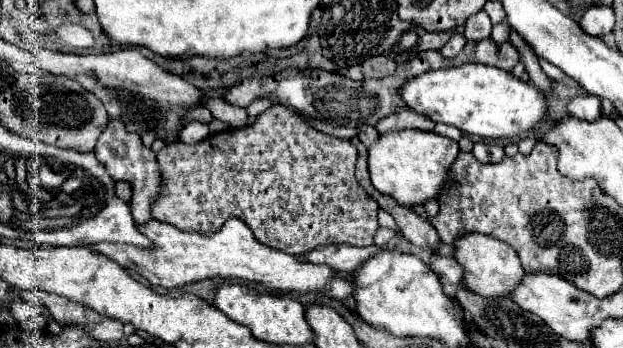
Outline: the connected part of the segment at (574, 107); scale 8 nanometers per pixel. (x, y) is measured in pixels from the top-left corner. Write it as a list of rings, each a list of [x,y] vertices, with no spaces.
[[[575,96],[569,100],[567,104],[567,110],[577,116],[577,118],[583,118],[583,120],[593,120],[593,118],[599,118],[601,116],[601,102],[599,98],[595,96]]]

